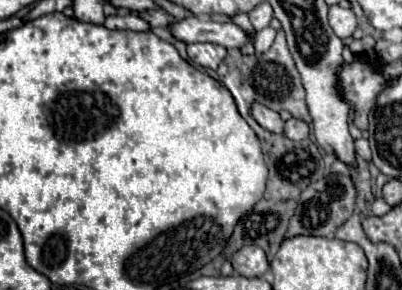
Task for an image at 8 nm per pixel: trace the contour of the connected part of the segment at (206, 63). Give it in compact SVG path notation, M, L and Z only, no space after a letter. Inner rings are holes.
M192 43L188 45L188 57L194 65L206 67L206 69L218 69L218 65L226 57L226 49L216 43Z

